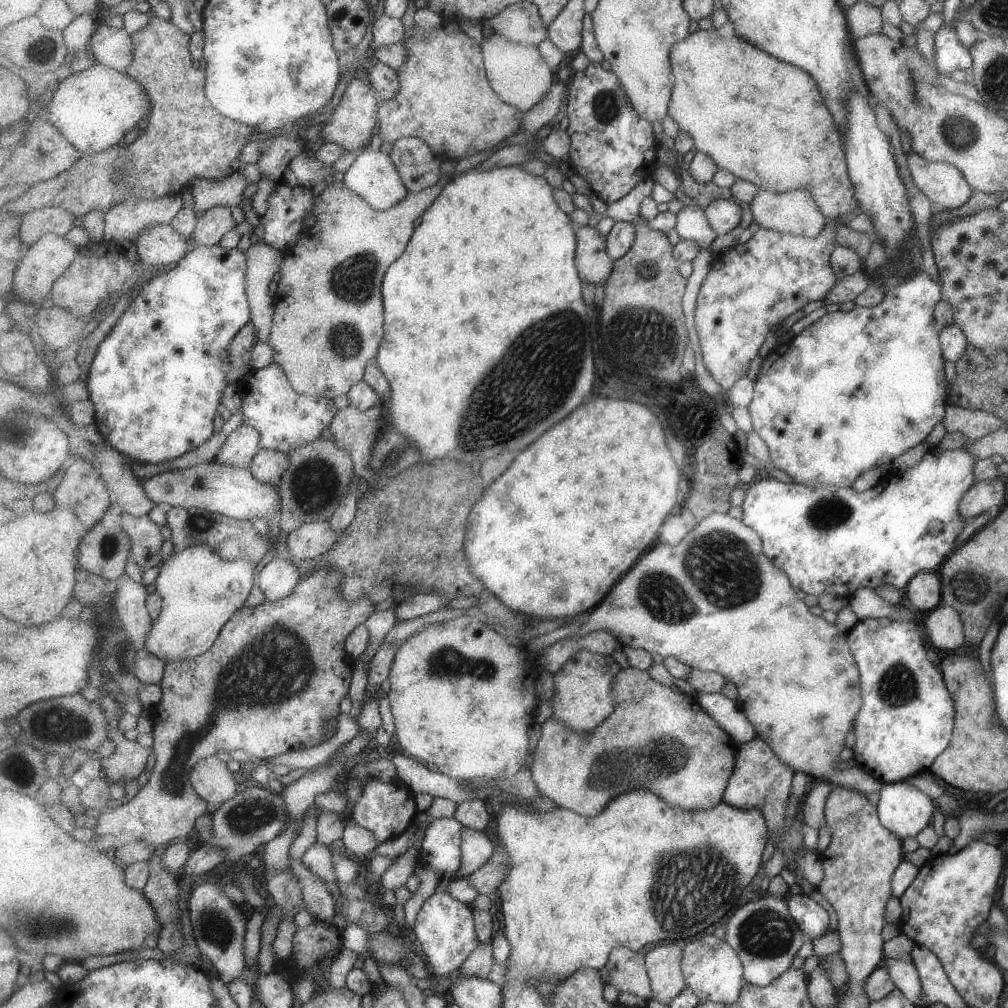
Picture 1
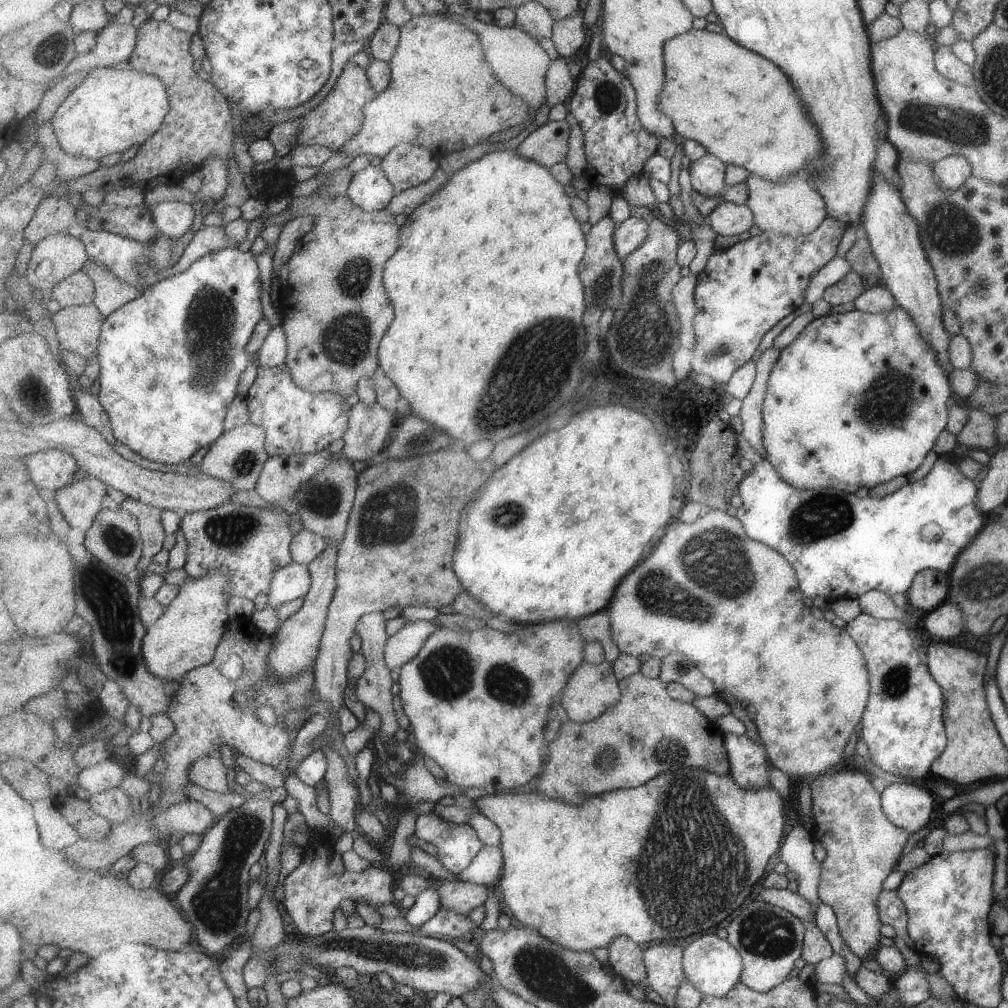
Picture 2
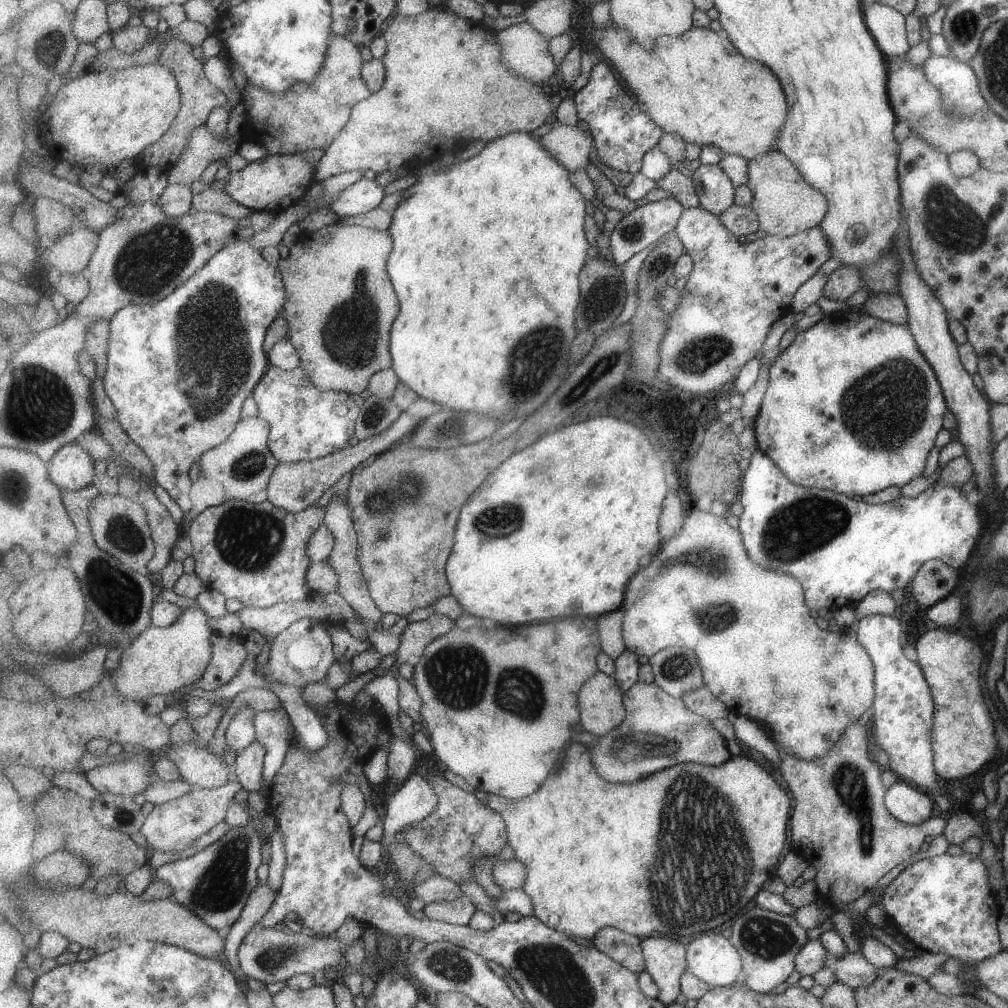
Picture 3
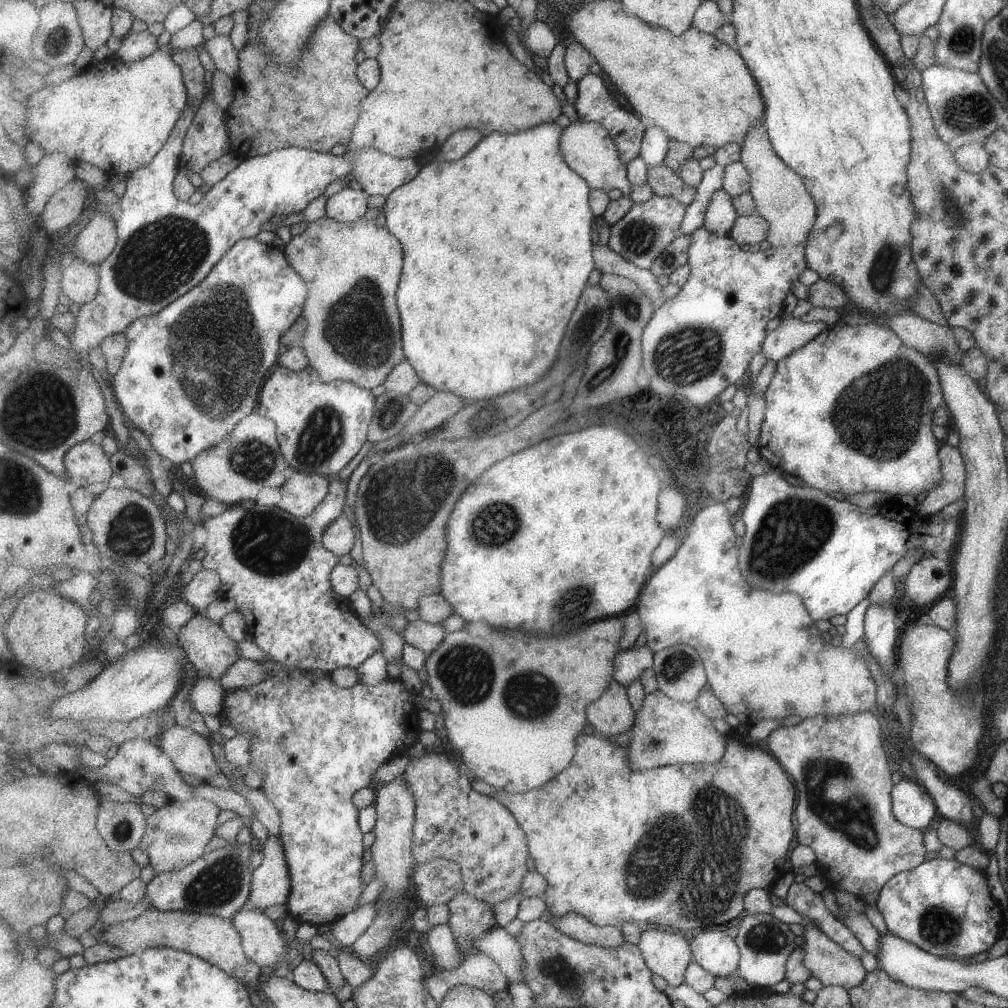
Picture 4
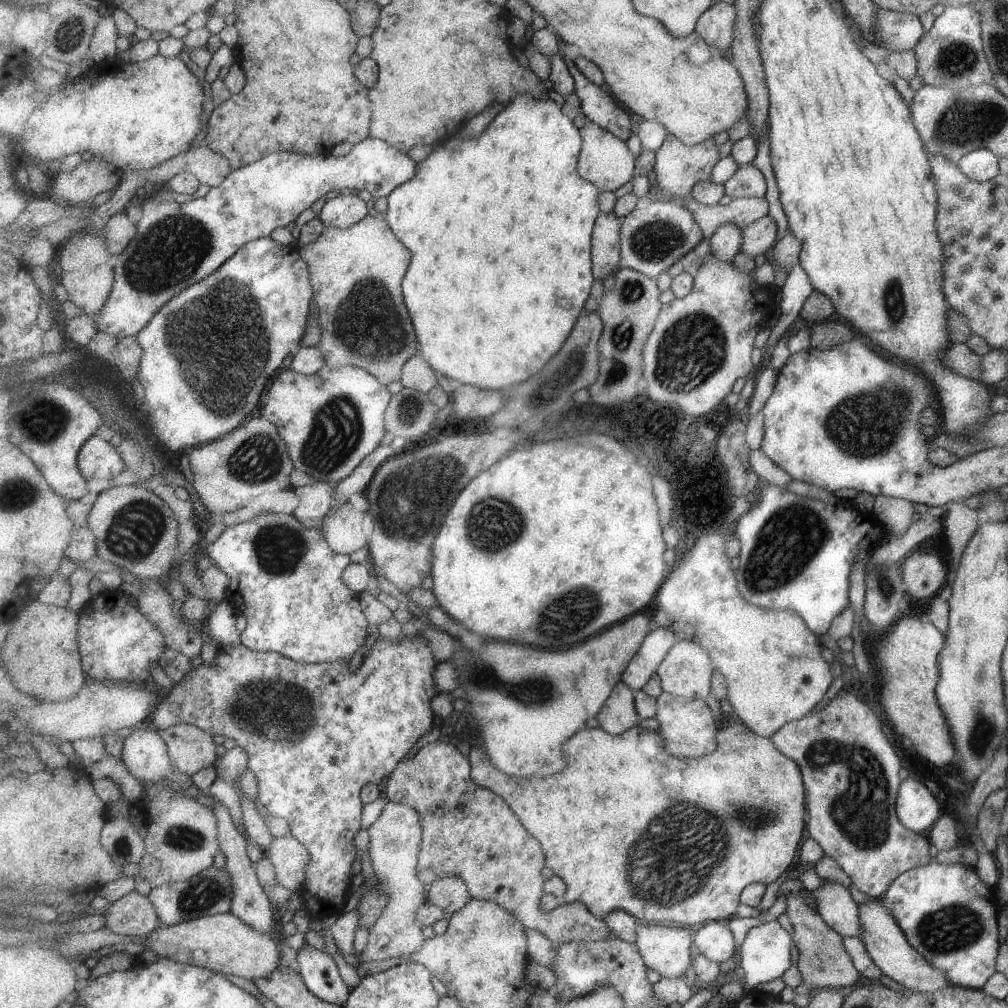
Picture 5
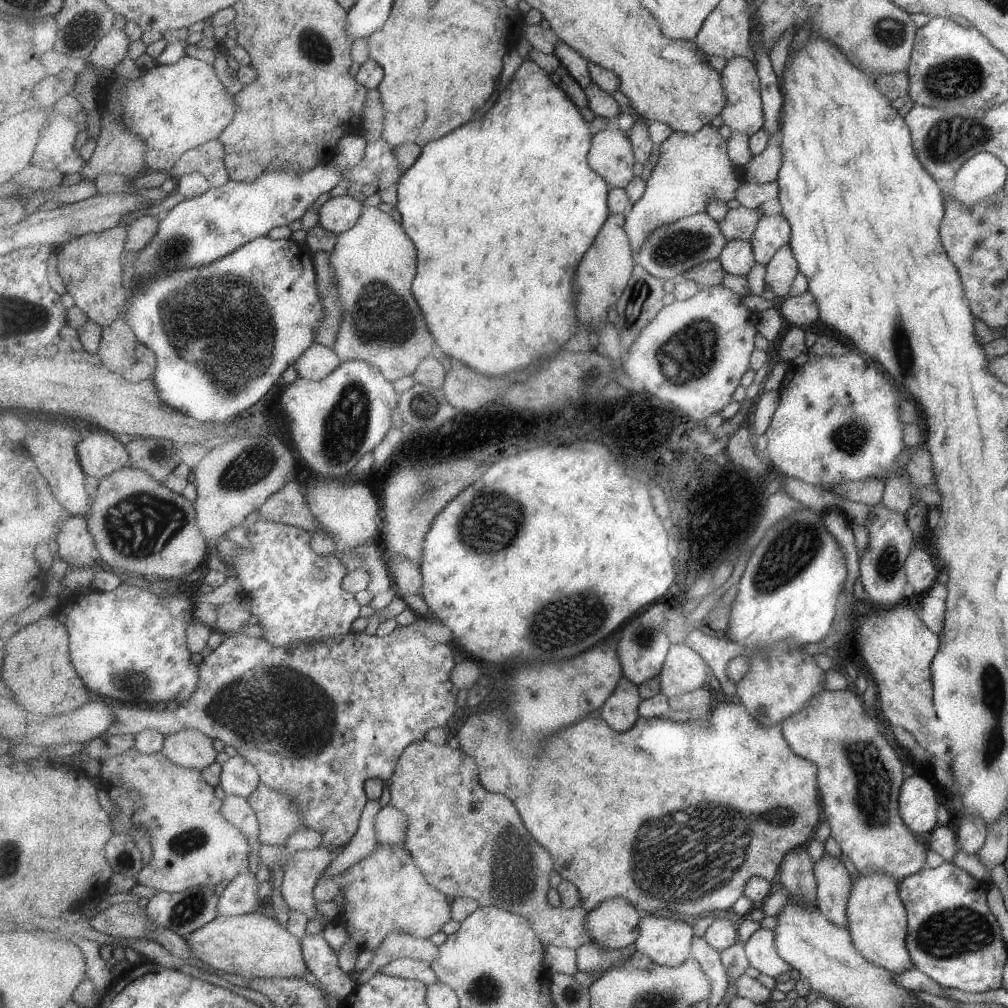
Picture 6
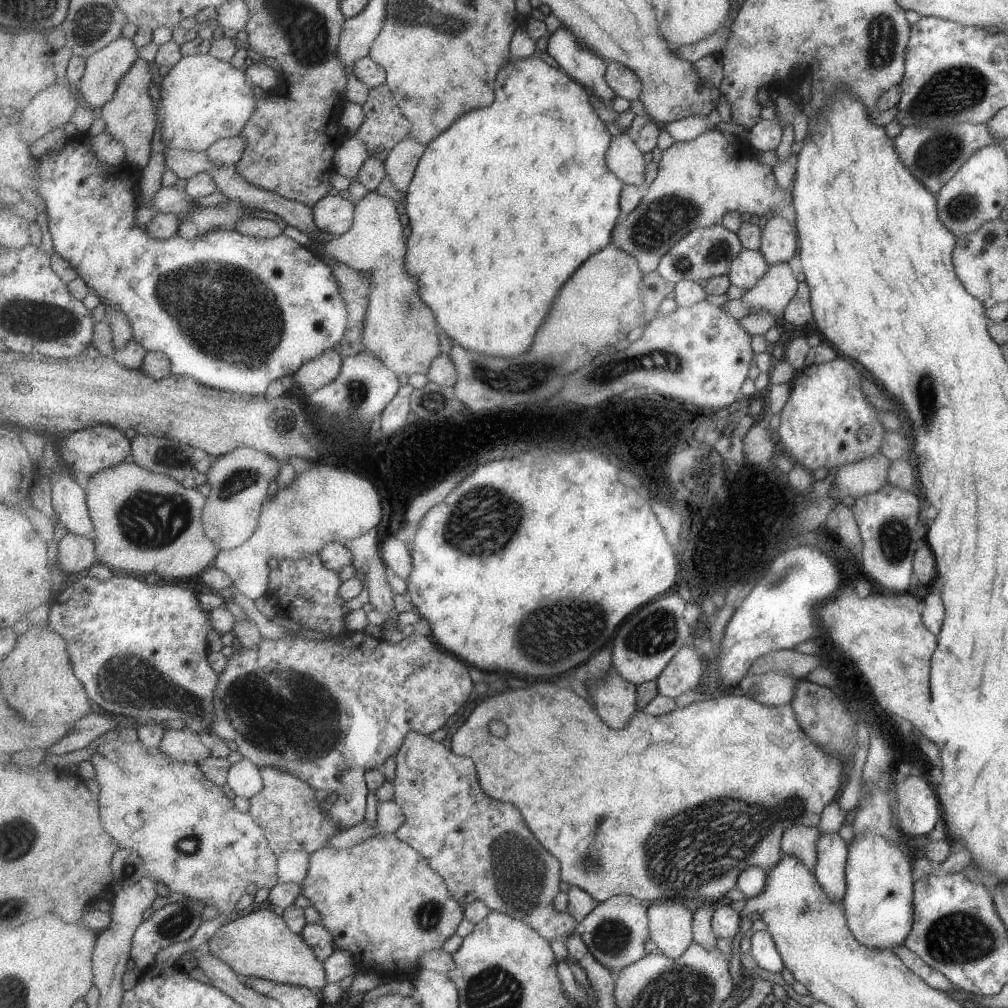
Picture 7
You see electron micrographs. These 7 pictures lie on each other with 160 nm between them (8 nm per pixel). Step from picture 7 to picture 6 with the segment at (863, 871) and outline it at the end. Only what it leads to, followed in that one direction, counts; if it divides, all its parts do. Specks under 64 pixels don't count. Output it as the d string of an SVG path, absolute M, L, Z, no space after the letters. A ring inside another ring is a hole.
M881 871L867 874L859 872L852 878L846 902L846 929L857 951L871 964L887 969L894 975L913 968L905 946L906 907L898 895L898 882Z

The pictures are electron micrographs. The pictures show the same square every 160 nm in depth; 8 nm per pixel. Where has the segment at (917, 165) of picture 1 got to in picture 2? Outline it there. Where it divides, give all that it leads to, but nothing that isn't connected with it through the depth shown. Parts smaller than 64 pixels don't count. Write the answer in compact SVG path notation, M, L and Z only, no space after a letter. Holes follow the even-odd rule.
M950 155L938 162L931 162L931 172L934 172L939 188L959 190L970 178L971 166L963 156Z

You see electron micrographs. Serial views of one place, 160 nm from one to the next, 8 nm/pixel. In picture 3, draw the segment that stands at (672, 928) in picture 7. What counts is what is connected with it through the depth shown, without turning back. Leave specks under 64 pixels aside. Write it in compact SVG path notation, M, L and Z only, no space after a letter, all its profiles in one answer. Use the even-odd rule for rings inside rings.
M653 936L646 937L642 941L642 947L646 956L646 970L660 989L657 998L661 999L666 1005L676 1002L682 993L682 976L688 970L687 942L669 937Z

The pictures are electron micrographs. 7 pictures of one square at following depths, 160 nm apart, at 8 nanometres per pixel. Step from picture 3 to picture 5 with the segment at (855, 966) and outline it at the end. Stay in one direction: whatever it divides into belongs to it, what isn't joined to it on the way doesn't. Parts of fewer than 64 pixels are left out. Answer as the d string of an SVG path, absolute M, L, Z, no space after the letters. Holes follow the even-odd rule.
M803 887L798 891L789 892L786 896L786 913L791 919L793 928L791 938L798 950L798 956L794 960L801 973L801 983L806 984L810 989L843 988L853 985L859 979L860 974L845 952L840 934L831 930L818 913L804 901L805 890Z

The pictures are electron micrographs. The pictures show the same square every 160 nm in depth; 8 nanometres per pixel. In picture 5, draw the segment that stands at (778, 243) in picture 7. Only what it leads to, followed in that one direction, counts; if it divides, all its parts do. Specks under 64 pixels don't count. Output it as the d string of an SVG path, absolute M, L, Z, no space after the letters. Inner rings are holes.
M764 216L742 230L742 252L757 258L774 249L779 242L777 222L773 216Z

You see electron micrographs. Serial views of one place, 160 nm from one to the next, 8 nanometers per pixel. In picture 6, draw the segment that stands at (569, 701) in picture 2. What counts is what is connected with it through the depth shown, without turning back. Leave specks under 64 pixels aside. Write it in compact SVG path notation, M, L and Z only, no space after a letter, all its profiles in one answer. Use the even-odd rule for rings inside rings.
M624 676L615 692L602 706L601 718L616 731L628 731L639 720L642 699L638 685Z

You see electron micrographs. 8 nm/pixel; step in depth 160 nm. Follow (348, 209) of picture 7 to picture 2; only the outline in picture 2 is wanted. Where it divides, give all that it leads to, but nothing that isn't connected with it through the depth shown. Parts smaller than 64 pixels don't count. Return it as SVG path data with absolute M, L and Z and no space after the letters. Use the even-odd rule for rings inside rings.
M381 165L366 167L350 182L348 196L366 211L382 211L397 192Z

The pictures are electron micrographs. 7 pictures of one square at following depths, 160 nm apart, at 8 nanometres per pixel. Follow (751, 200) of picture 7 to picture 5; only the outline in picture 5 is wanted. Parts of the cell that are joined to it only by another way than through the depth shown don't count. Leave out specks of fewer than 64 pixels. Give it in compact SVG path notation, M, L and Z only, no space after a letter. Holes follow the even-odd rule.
M669 133L663 146L656 150L656 184L649 186L649 192L644 197L645 201L679 201L680 199L691 199L692 188L697 182L711 181L715 165L722 159L719 146L715 144L713 137L696 145L685 144L674 134Z

